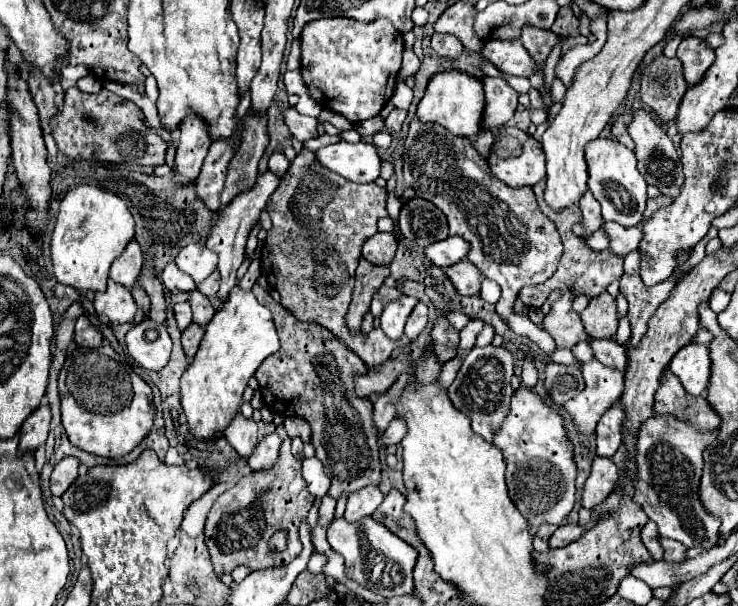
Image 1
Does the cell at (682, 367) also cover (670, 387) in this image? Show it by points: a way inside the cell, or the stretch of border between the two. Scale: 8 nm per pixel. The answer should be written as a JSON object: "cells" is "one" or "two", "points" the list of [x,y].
{"cells":"two","points":[[669,368],[671,373],[679,378],[684,390],[689,395],[705,395]]}

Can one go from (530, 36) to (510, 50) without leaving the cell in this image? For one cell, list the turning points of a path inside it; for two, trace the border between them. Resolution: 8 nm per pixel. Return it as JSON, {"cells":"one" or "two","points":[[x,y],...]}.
{"cells":"two","points":[[520,38],[523,47],[542,66]]}

